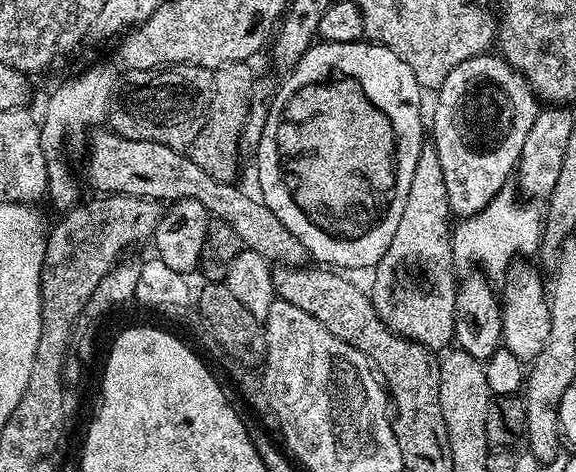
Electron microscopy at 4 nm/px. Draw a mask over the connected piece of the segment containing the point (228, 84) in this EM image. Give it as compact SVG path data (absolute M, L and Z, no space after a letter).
M247 62L227 63L212 71L212 100L208 106L208 120L202 125L198 137L194 137L190 154L194 165L199 165L205 173L210 173L214 181L233 182L242 165L239 138L251 107L254 94L252 86L256 83L256 75L248 66Z

